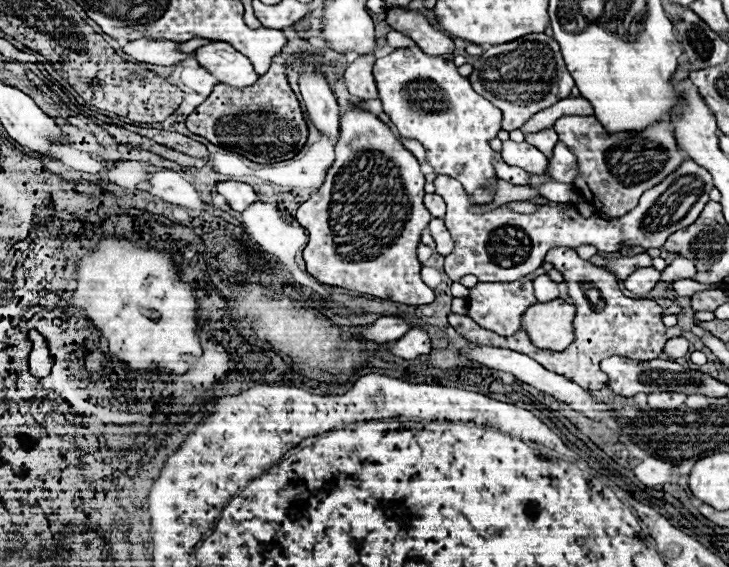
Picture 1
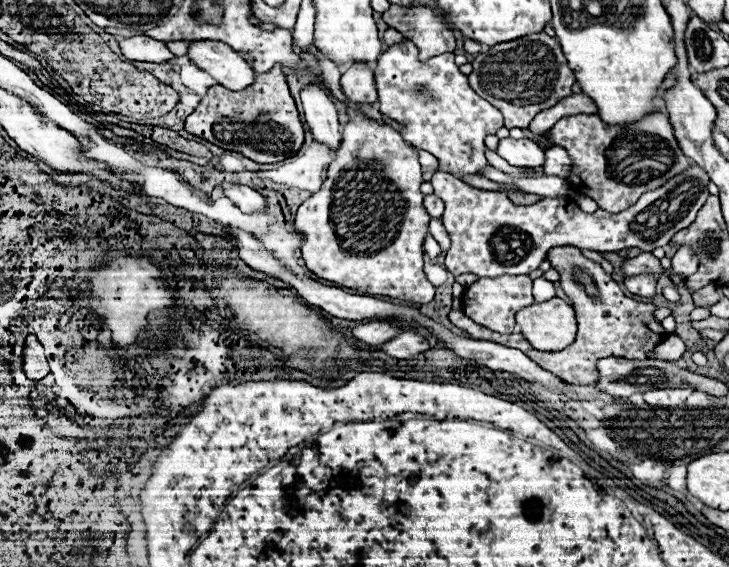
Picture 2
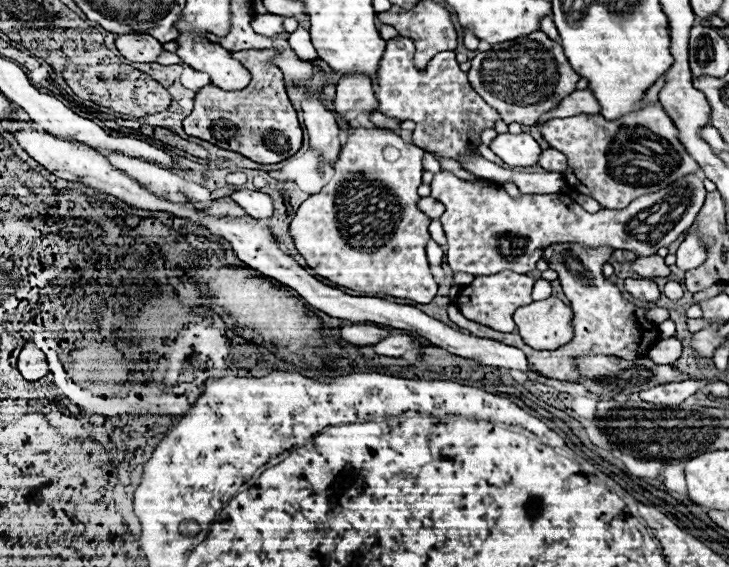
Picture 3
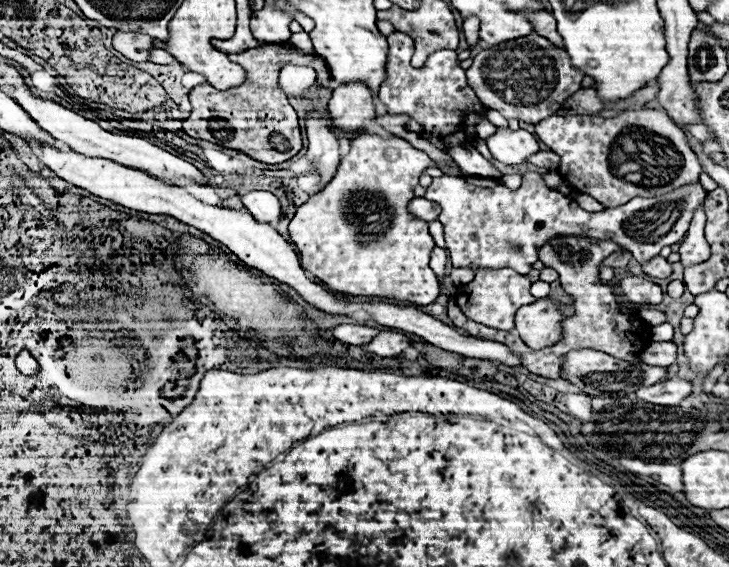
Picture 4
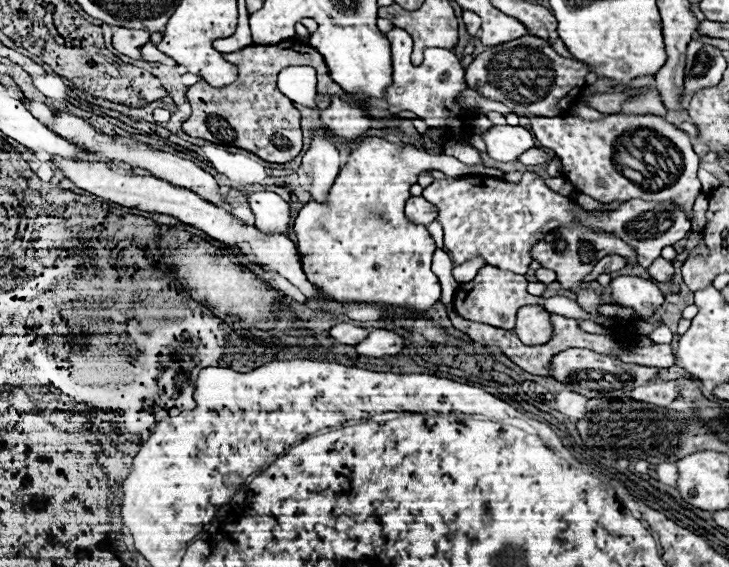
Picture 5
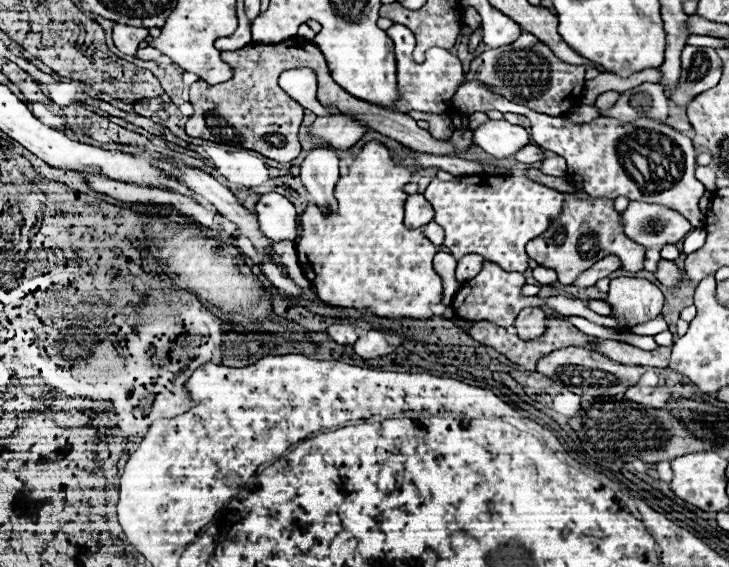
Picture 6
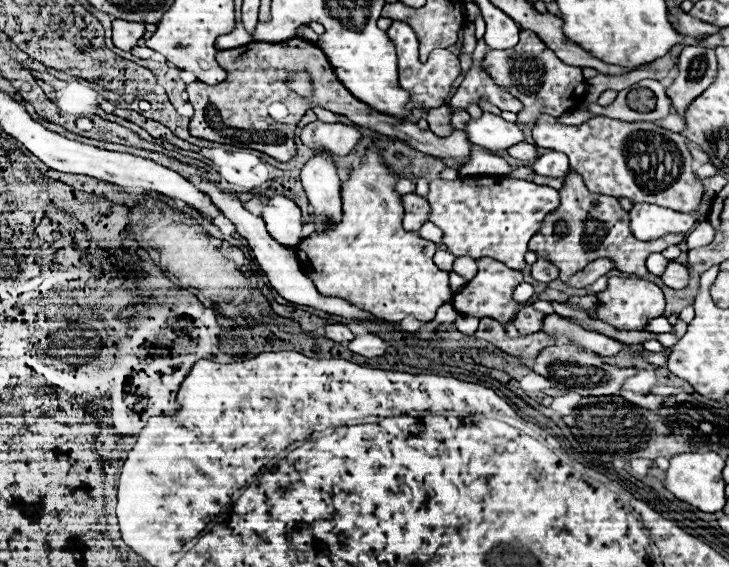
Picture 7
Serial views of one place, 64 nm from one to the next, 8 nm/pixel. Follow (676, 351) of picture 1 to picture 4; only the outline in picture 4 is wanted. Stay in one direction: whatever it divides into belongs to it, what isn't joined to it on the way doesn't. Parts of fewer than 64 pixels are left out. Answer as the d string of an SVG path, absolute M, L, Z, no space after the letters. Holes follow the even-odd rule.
M650 342L636 358L650 366L668 368L676 362L676 344L674 342Z

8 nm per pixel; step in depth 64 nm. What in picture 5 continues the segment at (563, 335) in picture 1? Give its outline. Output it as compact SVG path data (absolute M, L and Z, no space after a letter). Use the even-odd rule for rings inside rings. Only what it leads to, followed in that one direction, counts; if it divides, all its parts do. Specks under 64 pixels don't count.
M522 306L518 310L514 332L524 344L544 344L544 340L552 336L550 312L542 306Z

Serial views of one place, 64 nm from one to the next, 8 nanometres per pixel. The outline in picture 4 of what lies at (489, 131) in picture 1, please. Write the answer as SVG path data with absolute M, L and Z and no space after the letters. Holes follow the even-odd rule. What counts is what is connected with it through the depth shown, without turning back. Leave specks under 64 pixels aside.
M398 30L392 32L388 36L388 46L388 72L378 92L378 98L386 104L388 114L408 114L418 120L424 126L420 136L436 144L440 150L450 150L452 146L470 146L476 140L474 126L486 118L488 110L466 84L466 74L460 68L456 52L435 51L422 68L412 68L412 38L408 34Z

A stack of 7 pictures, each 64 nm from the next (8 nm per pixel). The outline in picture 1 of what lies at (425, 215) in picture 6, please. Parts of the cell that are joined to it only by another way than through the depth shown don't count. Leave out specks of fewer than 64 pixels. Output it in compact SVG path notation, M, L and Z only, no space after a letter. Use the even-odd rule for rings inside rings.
M426 194L424 196L424 206L428 208L428 212L432 214L432 218L442 218L444 212L446 212L446 204L440 196L436 194Z

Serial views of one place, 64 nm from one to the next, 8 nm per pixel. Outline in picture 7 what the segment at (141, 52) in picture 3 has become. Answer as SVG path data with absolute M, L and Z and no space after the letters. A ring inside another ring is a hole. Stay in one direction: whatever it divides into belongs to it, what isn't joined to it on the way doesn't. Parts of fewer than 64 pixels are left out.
M128 20L112 22L114 46L124 52L130 52L142 36L144 36L144 24L140 24L140 22L128 22Z

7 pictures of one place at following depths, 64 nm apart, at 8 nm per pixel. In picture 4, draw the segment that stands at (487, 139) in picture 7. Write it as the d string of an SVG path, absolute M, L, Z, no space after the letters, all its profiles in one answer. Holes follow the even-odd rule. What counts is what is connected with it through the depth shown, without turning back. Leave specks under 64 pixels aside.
M498 128L496 134L492 134L486 140L492 158L516 166L522 164L532 152L538 152L538 140L534 134L526 130L510 130L510 128Z

